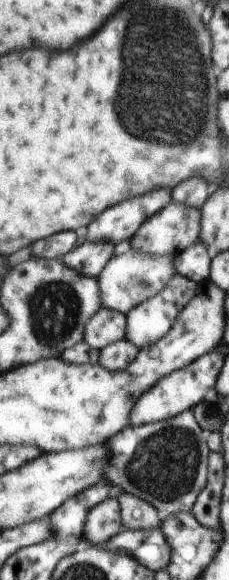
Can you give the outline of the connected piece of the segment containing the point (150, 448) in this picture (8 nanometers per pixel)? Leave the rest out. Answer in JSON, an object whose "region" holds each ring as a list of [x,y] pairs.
{"region":[[[193,408],[164,421],[139,426],[130,424],[124,427],[124,431],[116,433],[110,439],[110,443],[105,445],[112,457],[109,457],[105,463],[103,479],[111,486],[124,489],[125,492],[151,503],[157,509],[160,521],[178,512],[190,512],[198,494],[207,484],[210,449],[206,436],[206,431],[198,425],[198,421],[194,418]]]}

